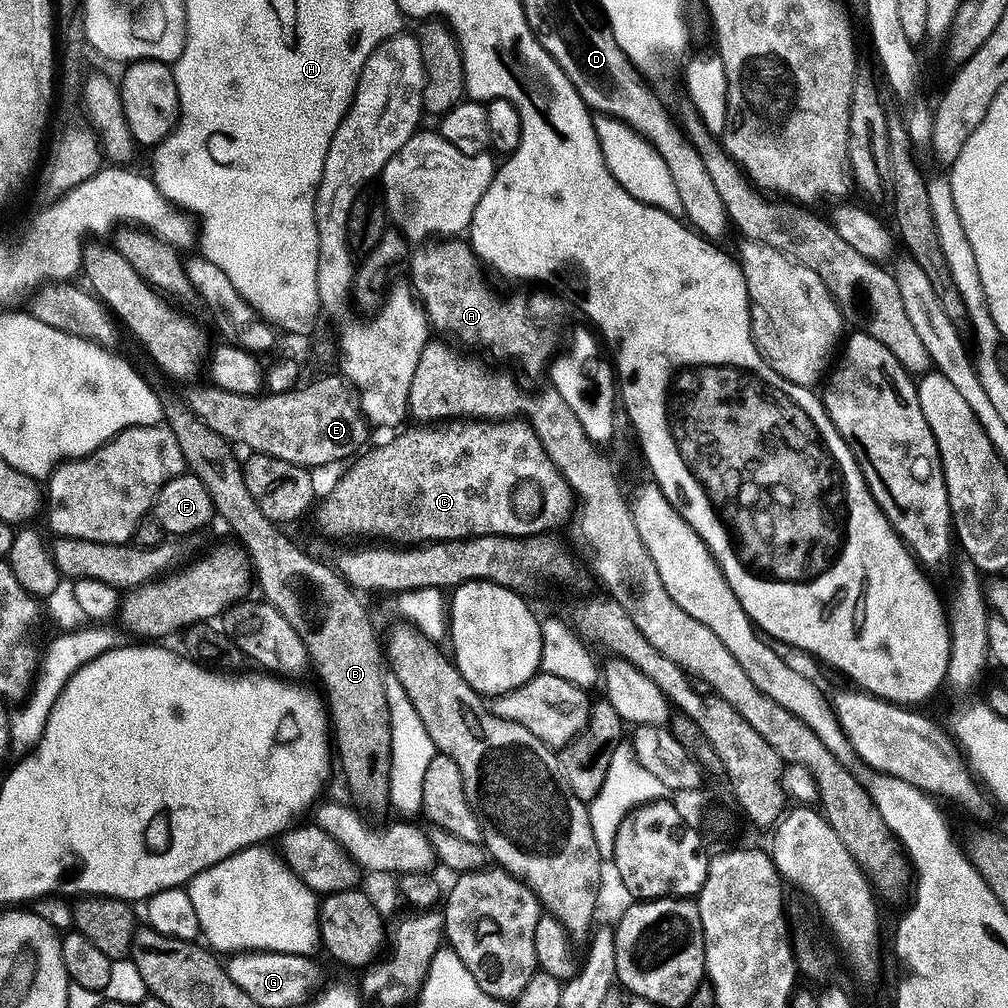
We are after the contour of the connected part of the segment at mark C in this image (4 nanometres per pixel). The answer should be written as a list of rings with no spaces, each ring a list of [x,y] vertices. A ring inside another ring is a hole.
[[[469,419],[467,422],[443,422],[435,426],[414,426],[410,432],[401,431],[397,440],[384,444],[381,448],[373,447],[359,461],[360,465],[333,490],[324,505],[319,505],[315,513],[320,528],[328,536],[385,536],[388,542],[439,542],[442,540],[467,540],[473,536],[515,536],[531,538],[551,533],[551,528],[564,524],[573,519],[574,509],[578,500],[569,486],[566,478],[556,468],[554,462],[547,456],[538,434],[528,422],[489,422],[486,420]],[[404,496],[412,499],[413,508],[404,508]]]

